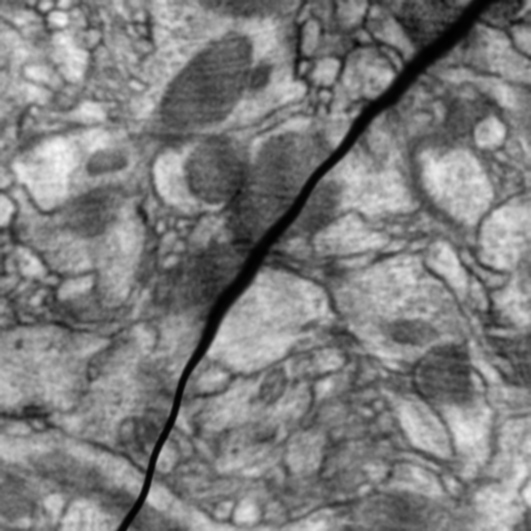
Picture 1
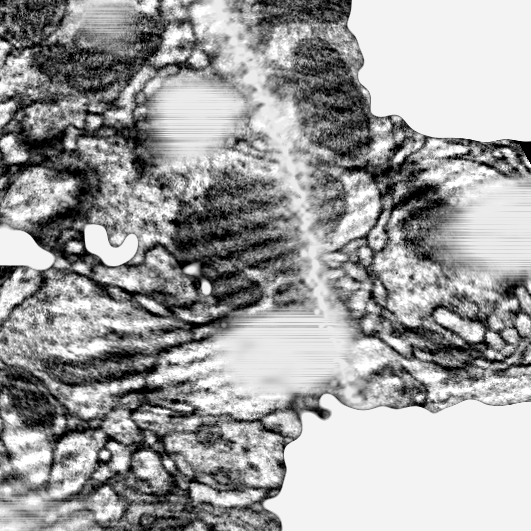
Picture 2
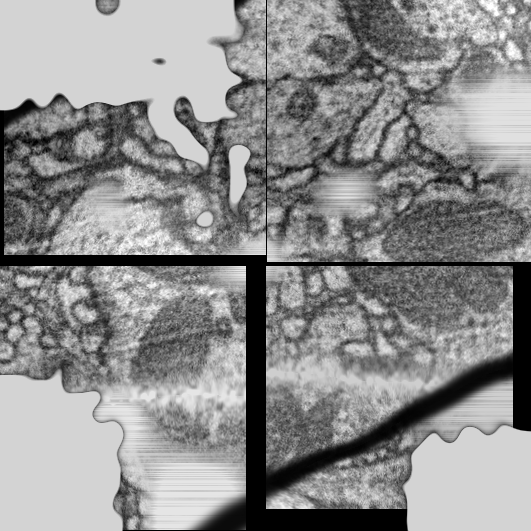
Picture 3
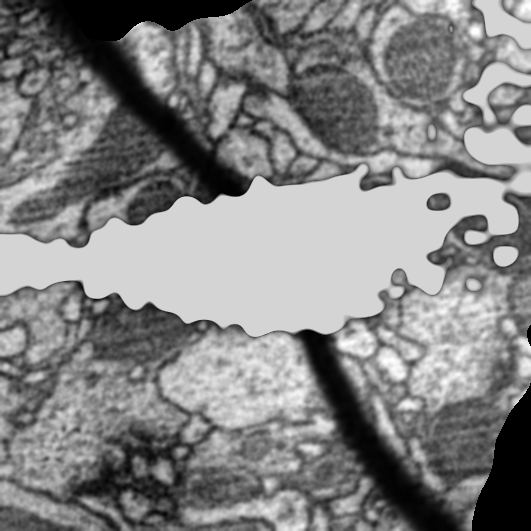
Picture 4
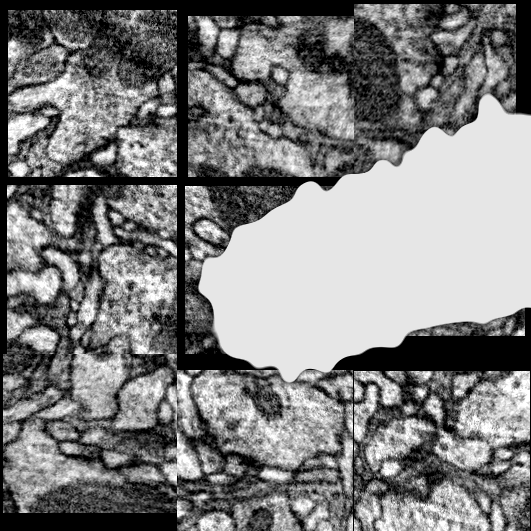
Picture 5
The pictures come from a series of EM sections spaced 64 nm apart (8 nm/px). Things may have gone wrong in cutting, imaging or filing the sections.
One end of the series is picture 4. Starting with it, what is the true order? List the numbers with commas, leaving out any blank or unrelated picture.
4, 1, 2, 3, 5

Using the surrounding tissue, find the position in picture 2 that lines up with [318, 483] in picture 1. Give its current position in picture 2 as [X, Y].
[154, 527]

